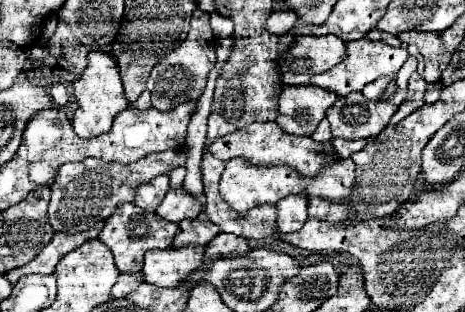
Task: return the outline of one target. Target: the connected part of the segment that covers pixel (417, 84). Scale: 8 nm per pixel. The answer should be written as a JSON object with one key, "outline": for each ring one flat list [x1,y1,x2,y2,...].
{"outline":[[415,72,411,78,409,78,409,88,407,88,407,98,403,100,403,104,399,106,399,110,393,114,391,122,389,124,397,124,401,122,405,116,409,116,413,110,417,110,419,106,423,106,423,94,425,94,425,86,427,82]]}

